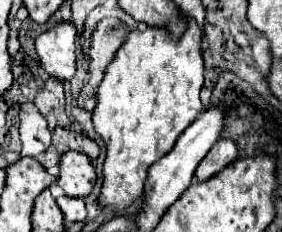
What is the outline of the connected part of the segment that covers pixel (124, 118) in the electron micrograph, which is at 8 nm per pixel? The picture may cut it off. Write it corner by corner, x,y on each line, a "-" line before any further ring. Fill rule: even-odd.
185,16
185,22
187,30
179,38
175,38
167,28
147,26
143,32
131,30
123,46
115,52
113,62
105,70
103,82
97,88
97,108
93,110
93,124
95,130
103,136
107,146
107,158
103,164
105,180
99,202
103,202
103,208
107,208
115,216
141,198
149,166
159,158
163,158
173,148
179,134
203,110
199,98
199,92
203,88
203,54
201,54
203,30
191,16

